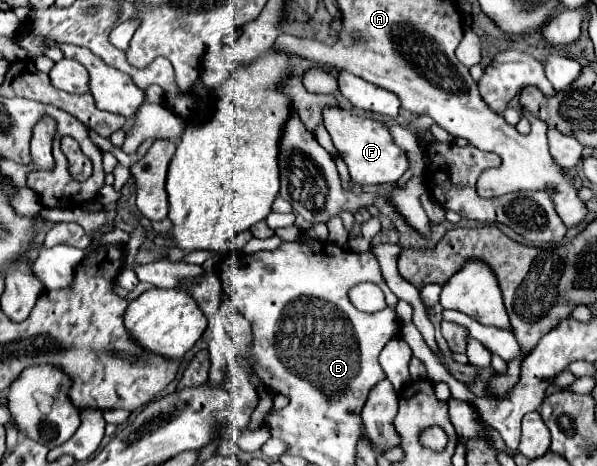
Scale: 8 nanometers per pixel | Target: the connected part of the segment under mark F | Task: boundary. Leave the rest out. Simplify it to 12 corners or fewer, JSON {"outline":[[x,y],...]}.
{"outline":[[324,107],[352,183],[396,183],[410,167],[382,121]]}

